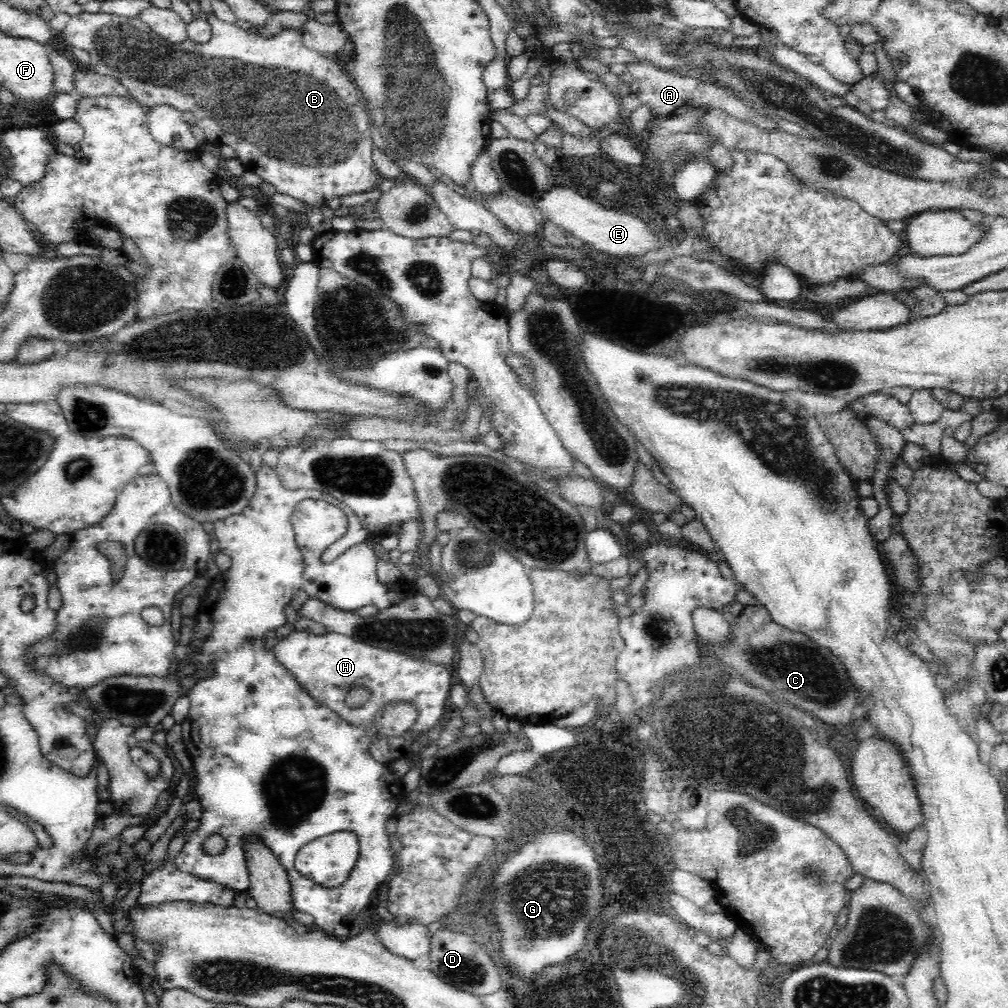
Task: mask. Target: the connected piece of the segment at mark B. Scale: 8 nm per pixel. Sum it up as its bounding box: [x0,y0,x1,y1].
[61,12,381,233]

